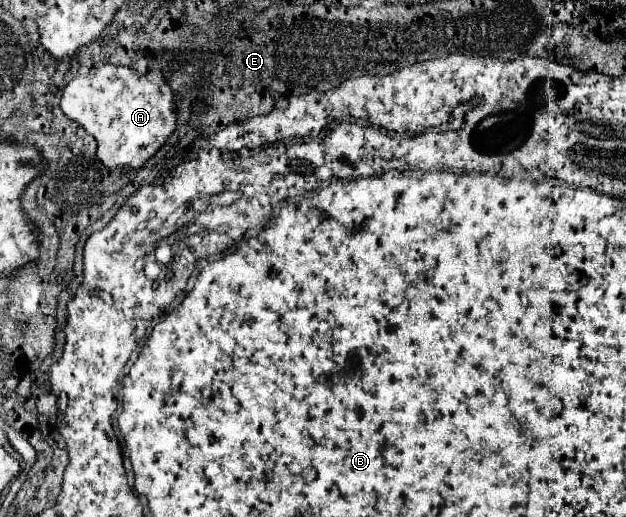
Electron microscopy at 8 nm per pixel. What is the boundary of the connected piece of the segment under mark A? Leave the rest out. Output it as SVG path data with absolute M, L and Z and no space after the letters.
M166 53L155 55L145 77L140 79L128 67L104 63L92 75L78 75L66 85L60 109L96 139L96 155L108 169L120 165L142 167L172 135L176 127L174 93L162 73L170 59L173 58Z

